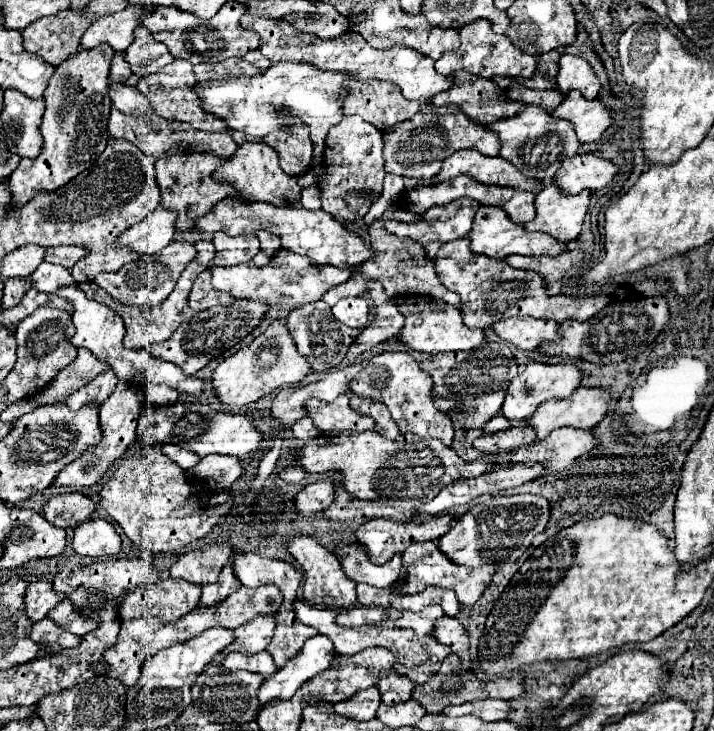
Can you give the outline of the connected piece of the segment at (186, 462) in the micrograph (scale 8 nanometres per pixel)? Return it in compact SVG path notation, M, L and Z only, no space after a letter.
M161 444L161 452L171 456L183 470L193 468L199 462L199 456L195 456L193 452L187 452L187 450L183 450L181 446L175 446L175 444Z

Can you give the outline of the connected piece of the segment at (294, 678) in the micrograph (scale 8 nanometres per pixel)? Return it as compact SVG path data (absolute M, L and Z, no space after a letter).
M317 634L317 636L311 636L309 640L305 640L301 652L293 660L289 660L289 664L285 664L285 668L279 668L259 688L257 696L259 696L261 706L275 698L289 700L305 680L309 680L309 678L317 676L319 672L323 672L325 668L329 668L333 656L335 656L333 642L327 636Z

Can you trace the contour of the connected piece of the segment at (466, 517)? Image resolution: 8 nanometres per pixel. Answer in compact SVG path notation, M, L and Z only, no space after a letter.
M537 494L507 496L507 506L497 508L477 504L469 512L465 512L445 536L439 538L437 546L449 560L469 568L479 568L483 564L515 562L531 546L533 538L545 530L549 516L549 502Z

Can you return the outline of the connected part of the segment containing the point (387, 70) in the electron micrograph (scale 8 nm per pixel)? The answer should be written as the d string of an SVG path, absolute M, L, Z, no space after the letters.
M245 14L241 18L241 24L245 28L253 28L261 36L259 50L263 56L267 56L273 64L281 60L291 60L291 62L309 62L315 64L321 70L343 70L349 72L353 78L359 80L389 80L397 84L407 100L429 100L431 96L443 92L445 88L451 88L453 78L451 76L441 76L435 70L435 62L427 56L421 56L421 52L413 52L411 48L405 46L393 46L385 50L371 48L365 38L357 32L345 32L333 40L321 40L315 34L305 34L295 30L293 24L289 24L283 18L259 18L253 14Z

